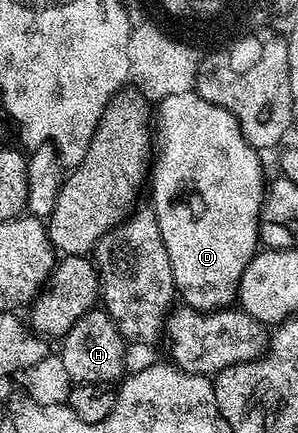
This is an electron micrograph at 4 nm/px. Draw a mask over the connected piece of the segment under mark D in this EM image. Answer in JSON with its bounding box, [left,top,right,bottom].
[150,91,266,311]

